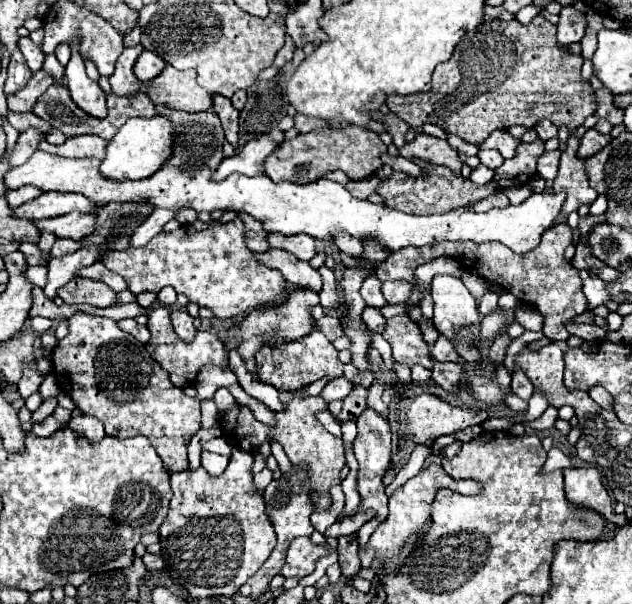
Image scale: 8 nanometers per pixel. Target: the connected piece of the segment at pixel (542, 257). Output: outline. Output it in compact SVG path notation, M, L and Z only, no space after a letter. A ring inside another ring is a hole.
M560 224L546 230L541 237L540 244L526 252L526 254L516 254L510 248L506 248L500 242L484 242L476 246L466 246L466 242L442 241L432 246L424 248L404 248L392 252L378 268L376 276L380 280L408 280L414 282L414 268L434 260L438 256L450 256L458 258L464 268L468 268L474 274L480 274L482 278L498 284L500 288L512 292L518 300L534 304L540 314L544 316L544 334L552 342L566 340L570 334L564 328L566 322L570 322L574 316L582 314L588 310L586 296L582 294L582 280L578 276L578 270L564 258L564 250L568 244L572 244L572 230L568 224Z

